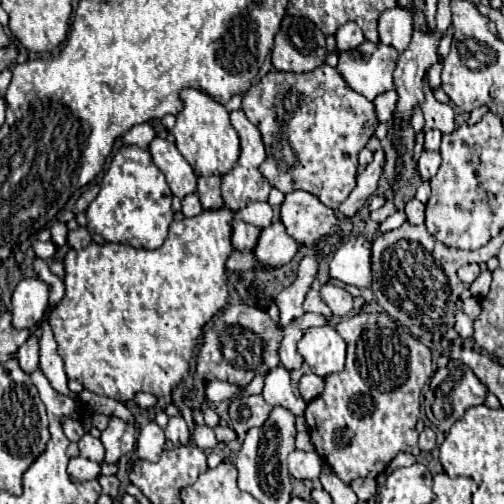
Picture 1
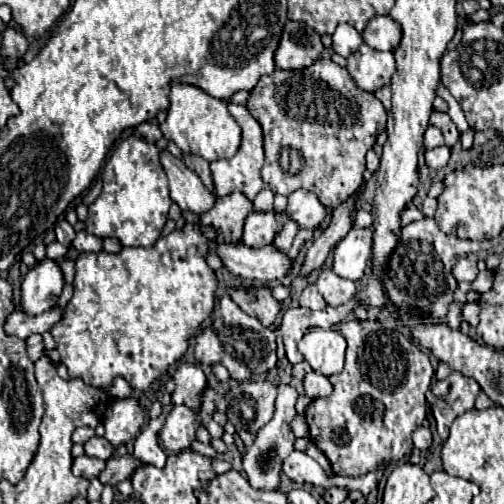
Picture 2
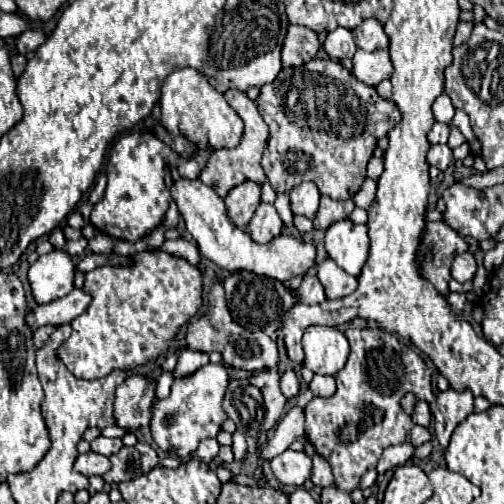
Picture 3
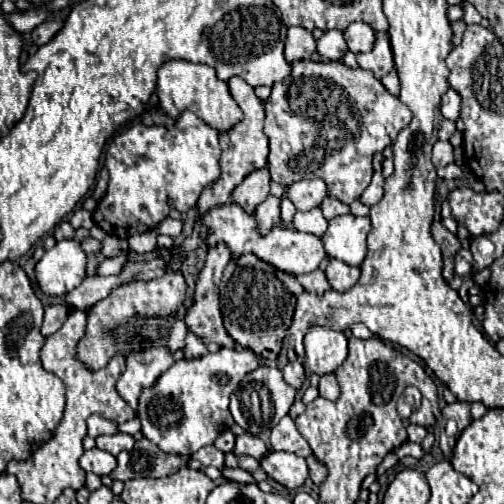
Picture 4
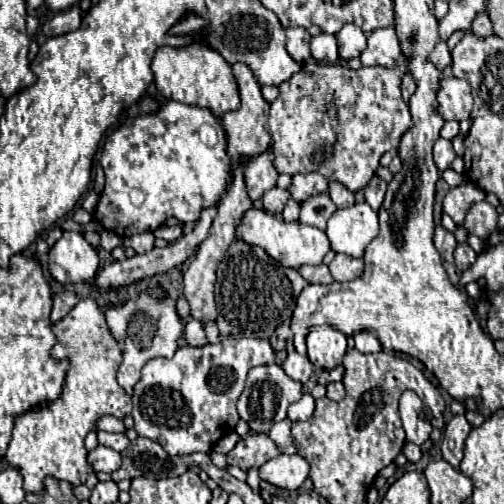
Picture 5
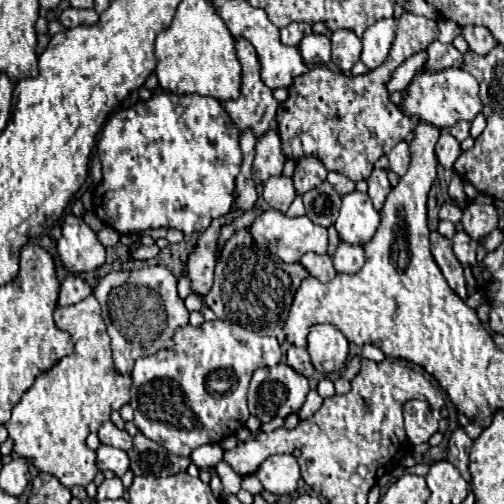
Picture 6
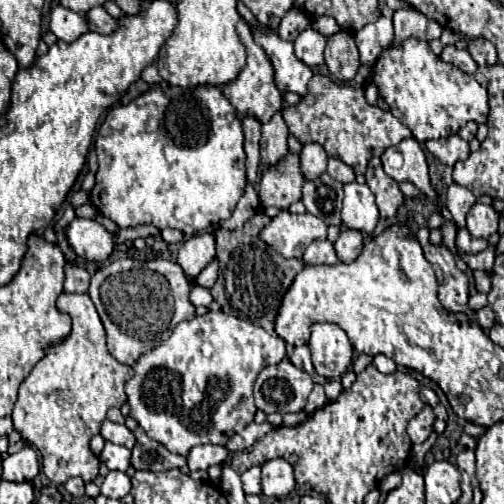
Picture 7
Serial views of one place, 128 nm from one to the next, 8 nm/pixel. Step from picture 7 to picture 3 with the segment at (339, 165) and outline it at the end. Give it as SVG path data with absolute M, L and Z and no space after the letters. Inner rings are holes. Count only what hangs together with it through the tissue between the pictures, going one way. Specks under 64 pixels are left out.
M322 196L320 198L320 210L314 218L314 228L326 230L330 224L334 224L338 220L346 220L352 210L354 210L352 200L332 200L328 196Z

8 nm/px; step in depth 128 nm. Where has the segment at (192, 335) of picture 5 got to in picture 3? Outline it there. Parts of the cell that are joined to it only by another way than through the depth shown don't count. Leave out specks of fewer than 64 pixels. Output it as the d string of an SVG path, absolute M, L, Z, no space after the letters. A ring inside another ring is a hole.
M182 350L174 368L174 378L184 378L190 376L192 372L196 372L198 368L202 368L204 364L208 364L208 354L204 352L196 352L196 350Z

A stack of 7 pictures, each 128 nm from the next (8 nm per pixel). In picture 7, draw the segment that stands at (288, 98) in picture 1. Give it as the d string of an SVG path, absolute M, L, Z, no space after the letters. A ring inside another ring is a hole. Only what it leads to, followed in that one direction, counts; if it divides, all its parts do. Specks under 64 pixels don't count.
M408 8L408 10L396 10L394 12L394 46L400 46L408 38L418 38L424 42L430 42L434 38L440 38L442 26L438 26L436 20L426 18L422 12ZM314 74L308 82L308 94L300 98L298 104L286 106L282 110L284 122L290 134L300 142L318 142L324 146L330 158L342 160L356 174L364 174L372 156L382 156L382 152L390 146L396 146L404 138L410 138L412 132L390 112L370 106L364 98L364 90L352 84L334 82L328 76Z

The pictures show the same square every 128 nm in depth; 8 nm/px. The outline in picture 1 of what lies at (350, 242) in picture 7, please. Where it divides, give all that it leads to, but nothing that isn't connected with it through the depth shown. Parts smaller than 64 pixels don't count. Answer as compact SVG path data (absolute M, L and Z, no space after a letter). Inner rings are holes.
M324 284L320 288L320 294L322 294L322 300L328 304L328 308L332 310L334 316L346 316L352 312L352 294L344 288L338 288L338 286L330 286L330 284Z

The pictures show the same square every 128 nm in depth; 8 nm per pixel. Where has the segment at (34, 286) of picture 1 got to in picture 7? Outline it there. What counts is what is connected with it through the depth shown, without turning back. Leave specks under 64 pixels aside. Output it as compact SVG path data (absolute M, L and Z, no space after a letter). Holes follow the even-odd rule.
M74 218L68 224L66 240L78 258L88 262L104 262L114 248L112 234L106 232L96 220Z

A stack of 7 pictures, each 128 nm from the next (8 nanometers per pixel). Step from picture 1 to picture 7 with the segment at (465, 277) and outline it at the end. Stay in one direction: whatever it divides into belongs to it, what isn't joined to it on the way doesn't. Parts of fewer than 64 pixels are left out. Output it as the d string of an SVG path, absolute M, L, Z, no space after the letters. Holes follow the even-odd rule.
M460 228L456 234L456 248L460 254L478 254L482 250L486 250L488 242L486 240L478 240L474 236L470 236L470 232L466 228Z

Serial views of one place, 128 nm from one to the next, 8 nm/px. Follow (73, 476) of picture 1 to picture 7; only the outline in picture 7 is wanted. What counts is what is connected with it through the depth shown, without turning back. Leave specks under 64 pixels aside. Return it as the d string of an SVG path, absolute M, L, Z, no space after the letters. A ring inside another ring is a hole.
M106 442L102 452L100 452L100 462L108 466L108 470L118 470L118 472L126 472L126 468L130 466L130 450L112 442Z

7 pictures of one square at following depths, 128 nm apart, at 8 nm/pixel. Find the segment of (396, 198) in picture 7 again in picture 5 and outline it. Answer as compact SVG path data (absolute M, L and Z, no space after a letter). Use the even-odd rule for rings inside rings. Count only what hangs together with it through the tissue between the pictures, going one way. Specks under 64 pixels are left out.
M374 176L368 186L364 188L364 196L366 196L366 204L370 204L372 210L378 210L380 204L384 202L384 194L386 194L386 182L378 176Z

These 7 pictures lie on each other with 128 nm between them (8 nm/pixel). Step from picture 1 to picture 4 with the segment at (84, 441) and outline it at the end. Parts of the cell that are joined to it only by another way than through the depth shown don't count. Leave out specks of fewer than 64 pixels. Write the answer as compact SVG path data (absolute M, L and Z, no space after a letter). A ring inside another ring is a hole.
M112 434L112 436L98 436L96 438L96 448L110 452L112 456L118 456L118 452L122 450L132 450L134 446L134 438L128 434Z

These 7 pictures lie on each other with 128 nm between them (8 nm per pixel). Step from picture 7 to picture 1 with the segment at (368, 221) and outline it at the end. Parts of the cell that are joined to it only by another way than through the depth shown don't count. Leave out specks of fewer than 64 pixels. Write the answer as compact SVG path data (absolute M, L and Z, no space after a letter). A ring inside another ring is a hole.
M352 236L334 252L334 258L330 260L330 276L356 288L370 286L370 248L366 246L364 236Z

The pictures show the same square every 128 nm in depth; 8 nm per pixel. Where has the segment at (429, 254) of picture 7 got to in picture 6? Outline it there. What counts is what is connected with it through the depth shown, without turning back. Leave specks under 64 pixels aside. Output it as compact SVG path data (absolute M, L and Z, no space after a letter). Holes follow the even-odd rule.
M432 232L430 242L432 242L432 254L434 254L442 274L446 276L446 282L462 300L466 300L468 291L464 269L452 252L452 240L440 236L438 232Z

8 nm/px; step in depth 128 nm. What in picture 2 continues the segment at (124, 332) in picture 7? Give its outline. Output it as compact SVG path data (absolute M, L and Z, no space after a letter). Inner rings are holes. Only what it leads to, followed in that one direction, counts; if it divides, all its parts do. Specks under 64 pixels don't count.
M132 398L112 402L104 412L102 424L106 428L104 438L118 448L132 442L140 434L144 426L144 408Z

